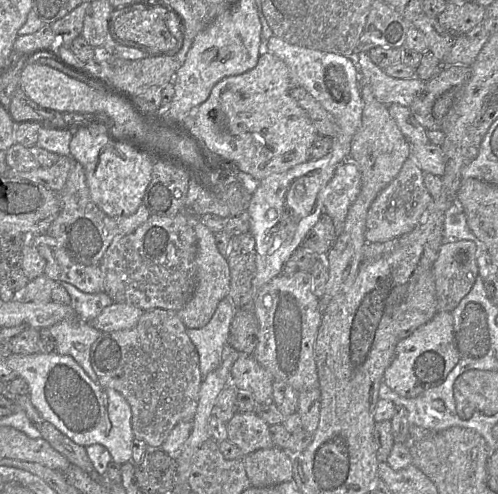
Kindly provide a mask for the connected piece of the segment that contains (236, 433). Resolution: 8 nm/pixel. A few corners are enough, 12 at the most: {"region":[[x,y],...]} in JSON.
{"region":[[236,412],[227,440],[243,455],[272,448],[269,428],[256,412]]}

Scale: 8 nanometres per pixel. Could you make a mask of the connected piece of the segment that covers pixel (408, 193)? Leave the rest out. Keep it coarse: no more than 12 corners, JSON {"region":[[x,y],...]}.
{"region":[[410,155],[372,202],[366,242],[398,238],[433,200]]}

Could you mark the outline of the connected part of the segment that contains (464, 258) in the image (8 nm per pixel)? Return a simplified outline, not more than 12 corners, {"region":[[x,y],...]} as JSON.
{"region":[[472,240],[443,242],[432,267],[438,312],[479,275]]}

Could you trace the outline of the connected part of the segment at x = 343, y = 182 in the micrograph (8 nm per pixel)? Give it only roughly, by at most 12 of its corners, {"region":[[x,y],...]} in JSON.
{"region":[[350,159],[328,187],[325,213],[336,234],[361,190],[361,174]]}

